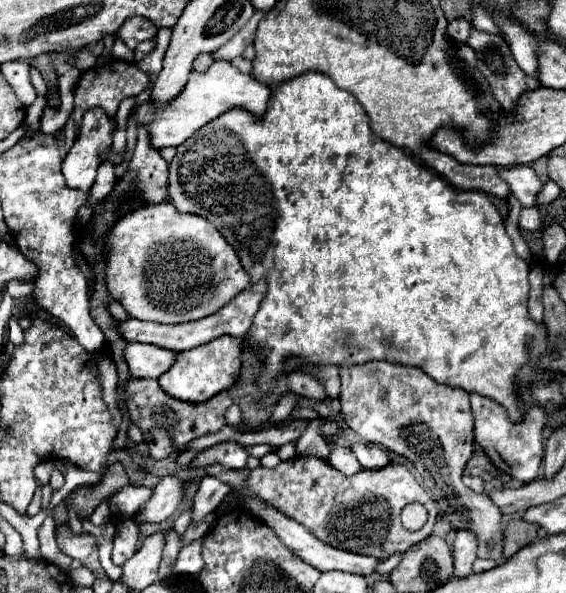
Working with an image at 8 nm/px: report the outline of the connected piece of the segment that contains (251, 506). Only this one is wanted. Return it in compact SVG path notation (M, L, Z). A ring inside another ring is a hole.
M246 497L246 499L242 501L242 507L246 507L246 509L252 511L258 519L262 519L270 529L274 529L274 531L278 533L278 537L286 543L286 547L290 547L296 555L300 555L306 563L314 565L314 567L316 567L318 571L322 571L322 573L324 573L324 571L334 571L334 569L338 569L338 571L350 571L350 573L358 573L358 575L372 575L374 569L376 569L378 559L366 557L366 555L358 555L358 553L350 553L350 551L342 551L342 549L336 549L336 547L326 545L324 541L316 539L306 527L302 527L300 523L288 519L288 517L282 515L278 509L262 503L262 501L256 499L256 497Z

